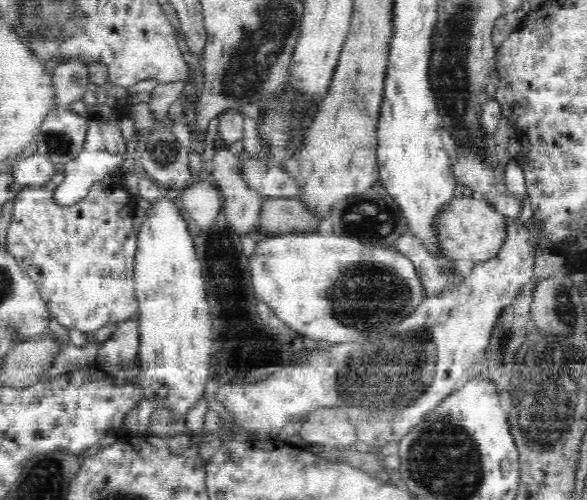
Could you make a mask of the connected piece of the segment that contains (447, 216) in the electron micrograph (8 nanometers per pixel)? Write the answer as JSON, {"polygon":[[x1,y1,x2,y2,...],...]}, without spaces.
{"polygon":[[472,196,454,198,439,218,440,244,454,260,471,260,473,263,497,256,508,235,509,218,485,199]]}

